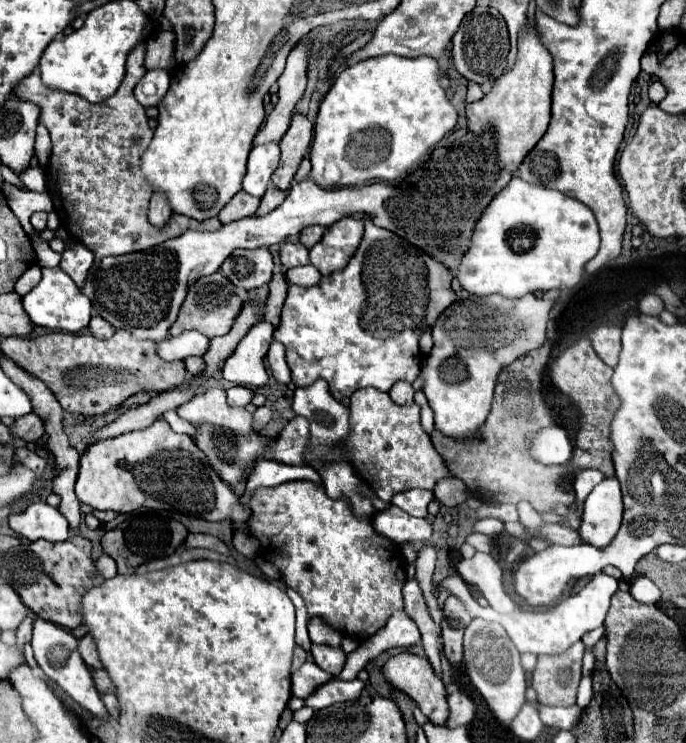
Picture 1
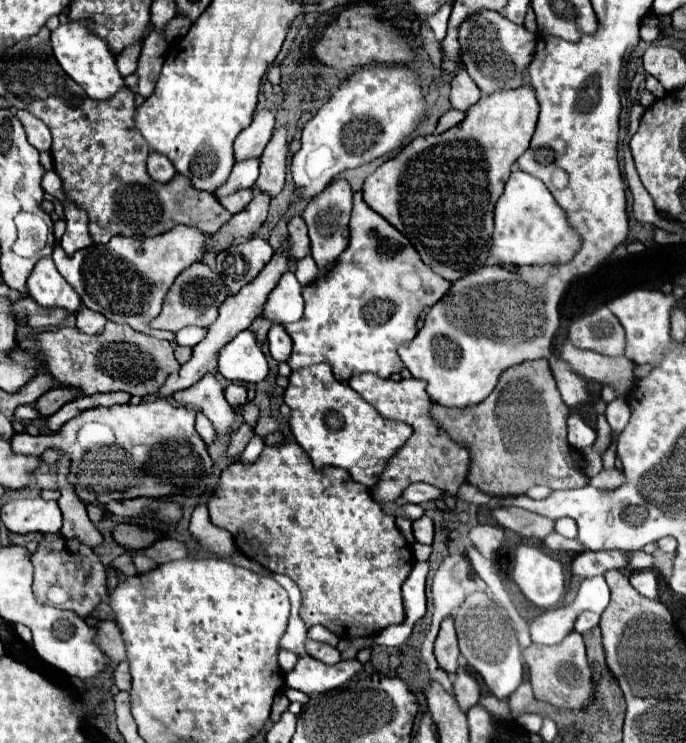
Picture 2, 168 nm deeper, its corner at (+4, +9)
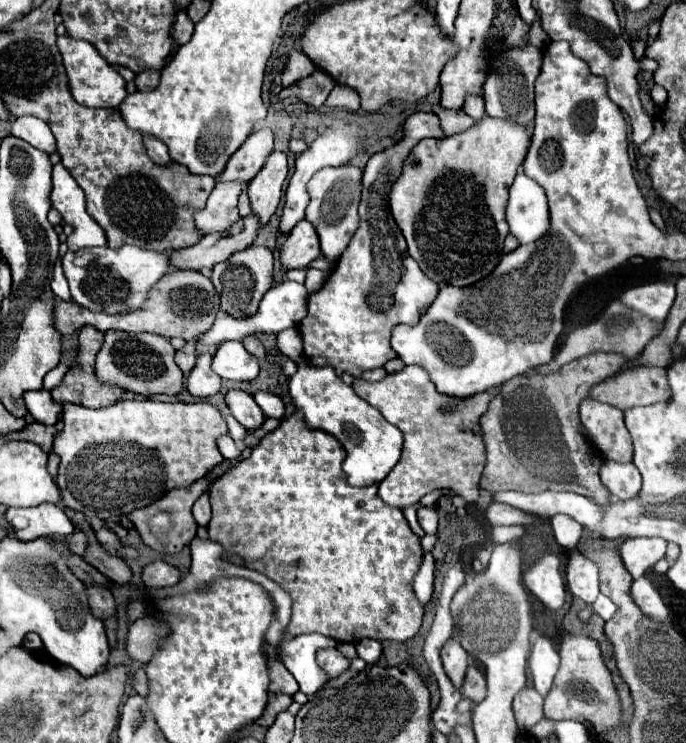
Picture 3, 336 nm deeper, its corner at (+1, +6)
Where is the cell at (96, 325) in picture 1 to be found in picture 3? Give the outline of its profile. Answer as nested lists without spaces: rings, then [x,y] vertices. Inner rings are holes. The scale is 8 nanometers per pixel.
[[[84,327],[80,331],[80,345],[78,345],[78,353],[76,359],[72,363],[72,367],[68,369],[68,373],[64,375],[64,381],[52,389],[52,399],[58,403],[76,403],[76,405],[84,405],[84,407],[108,407],[114,405],[122,399],[128,399],[130,393],[118,385],[110,385],[110,383],[102,383],[96,373],[94,373],[94,363],[96,363],[96,355],[102,347],[104,341],[104,333],[96,331],[94,327]]]

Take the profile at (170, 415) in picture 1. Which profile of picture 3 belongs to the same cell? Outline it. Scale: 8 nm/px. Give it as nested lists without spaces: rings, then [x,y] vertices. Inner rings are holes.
[[[224,435],[218,439],[218,447],[220,447],[220,453],[226,457],[226,459],[232,459],[232,461],[240,461],[242,459],[242,451],[238,449],[238,445],[232,441],[230,435]]]

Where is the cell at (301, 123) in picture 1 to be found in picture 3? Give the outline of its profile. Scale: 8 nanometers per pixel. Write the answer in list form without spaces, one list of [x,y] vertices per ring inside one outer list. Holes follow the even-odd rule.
[[[274,151],[264,169],[248,183],[248,197],[252,203],[252,213],[258,217],[260,225],[264,227],[270,217],[276,213],[282,197],[282,185],[288,173],[286,155]]]

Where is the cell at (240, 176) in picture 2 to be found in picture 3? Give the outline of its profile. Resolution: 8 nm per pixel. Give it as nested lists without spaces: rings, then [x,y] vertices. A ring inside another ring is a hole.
[[[216,183],[206,207],[194,213],[194,223],[200,235],[228,231],[236,221],[240,221],[236,203],[244,187],[244,183]]]

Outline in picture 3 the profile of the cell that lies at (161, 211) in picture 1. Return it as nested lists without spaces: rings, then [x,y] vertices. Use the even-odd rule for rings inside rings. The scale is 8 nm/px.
[[[142,135],[144,137],[144,147],[146,147],[146,153],[148,157],[154,161],[154,163],[160,163],[160,165],[166,165],[170,163],[170,155],[168,155],[168,147],[154,135]]]

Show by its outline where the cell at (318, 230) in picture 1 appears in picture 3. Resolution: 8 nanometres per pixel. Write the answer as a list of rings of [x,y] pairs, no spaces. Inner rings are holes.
[[[302,219],[288,235],[282,247],[282,271],[304,269],[322,255],[318,233],[312,223]]]

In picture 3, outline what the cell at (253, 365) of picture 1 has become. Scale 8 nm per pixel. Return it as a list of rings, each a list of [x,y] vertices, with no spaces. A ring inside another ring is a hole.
[[[226,341],[218,347],[214,361],[212,361],[212,371],[230,381],[252,381],[260,373],[260,365],[256,357],[252,357],[242,341]]]

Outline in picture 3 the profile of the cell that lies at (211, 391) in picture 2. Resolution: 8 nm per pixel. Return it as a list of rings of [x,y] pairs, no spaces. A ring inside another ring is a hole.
[[[204,351],[200,353],[194,369],[190,371],[190,377],[186,379],[186,389],[194,397],[210,397],[220,391],[220,377],[210,369],[212,353]]]

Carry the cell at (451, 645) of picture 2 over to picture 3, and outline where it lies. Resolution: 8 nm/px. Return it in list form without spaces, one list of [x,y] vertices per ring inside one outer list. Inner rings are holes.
[[[450,639],[442,651],[442,663],[444,663],[446,675],[450,677],[450,681],[456,689],[460,689],[464,683],[464,675],[466,675],[466,667],[468,667],[466,657],[468,657],[468,653],[462,649],[462,645],[456,639]]]

